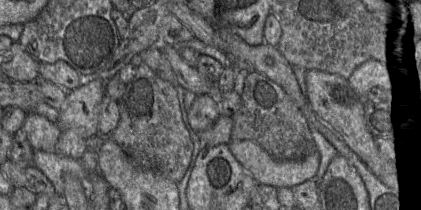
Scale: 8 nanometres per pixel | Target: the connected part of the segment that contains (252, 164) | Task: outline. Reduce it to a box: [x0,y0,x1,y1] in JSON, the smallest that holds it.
[229,140,320,189]

